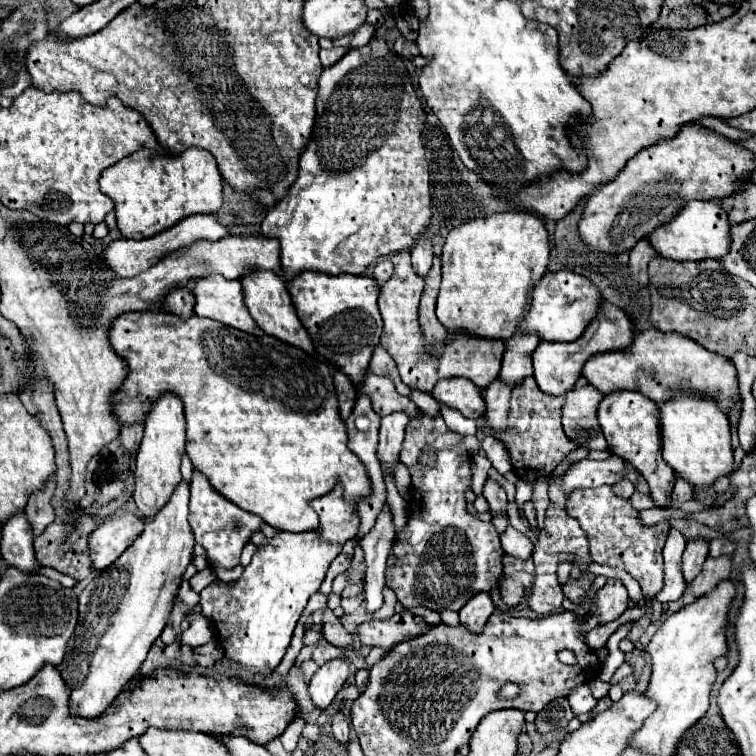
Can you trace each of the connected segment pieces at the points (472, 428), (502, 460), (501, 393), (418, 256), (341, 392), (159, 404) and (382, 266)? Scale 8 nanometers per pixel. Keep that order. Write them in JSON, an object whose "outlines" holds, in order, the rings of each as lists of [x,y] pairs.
{"outlines":[[[[439,403],[439,407],[441,407],[441,417],[445,419],[445,423],[447,423],[449,429],[453,429],[453,431],[457,431],[461,435],[475,435],[477,425],[475,425],[473,419],[463,417],[457,409],[451,409],[445,403]]],[[[486,436],[482,441],[482,449],[492,466],[501,474],[512,470],[509,455],[503,443],[493,436]]],[[[495,379],[483,393],[483,397],[487,401],[485,417],[487,417],[489,425],[495,431],[503,431],[505,429],[505,419],[507,419],[507,411],[509,411],[511,391],[513,391],[513,387],[503,383],[501,379]]],[[[419,237],[417,243],[411,247],[413,269],[419,275],[425,277],[431,269],[431,259],[433,259],[433,241],[431,241],[431,237]]],[[[338,370],[333,376],[335,391],[337,391],[337,399],[339,399],[339,417],[345,421],[349,411],[353,411],[355,405],[355,391],[351,381]]],[[[161,395],[147,417],[145,435],[137,451],[137,469],[135,469],[135,491],[133,501],[145,519],[153,519],[159,509],[171,499],[175,487],[181,479],[181,457],[185,453],[185,415],[183,405],[177,395]]],[[[383,257],[377,265],[375,265],[375,271],[373,271],[373,279],[377,281],[377,285],[383,285],[393,273],[393,263],[389,261],[389,257]]]]}

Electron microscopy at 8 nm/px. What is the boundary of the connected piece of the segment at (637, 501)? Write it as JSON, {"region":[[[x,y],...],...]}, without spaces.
{"region":[[[633,493],[633,497],[631,497],[631,505],[633,505],[633,509],[637,509],[637,511],[643,511],[643,509],[649,509],[649,507],[653,507],[653,499],[651,497],[647,497],[647,495],[643,495],[643,493]]]}

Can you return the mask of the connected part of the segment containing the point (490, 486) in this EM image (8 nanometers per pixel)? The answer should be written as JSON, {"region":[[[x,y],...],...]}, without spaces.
{"region":[[[487,479],[485,485],[483,485],[483,497],[487,499],[489,507],[491,507],[491,513],[503,513],[507,511],[507,497],[505,497],[505,489],[493,481],[493,479]]]}

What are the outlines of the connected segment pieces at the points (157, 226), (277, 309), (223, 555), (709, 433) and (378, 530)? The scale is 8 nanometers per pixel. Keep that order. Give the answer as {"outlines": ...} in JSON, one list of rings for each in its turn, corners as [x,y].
{"outlines":[[[[139,149],[127,159],[101,173],[101,193],[113,199],[117,229],[125,239],[153,237],[189,215],[213,215],[221,209],[221,173],[213,155],[205,149],[187,149],[179,157],[155,155],[153,149]]],[[[253,271],[253,273],[245,275],[245,279],[241,279],[241,285],[243,285],[243,293],[245,293],[245,305],[251,313],[251,317],[257,321],[257,325],[267,335],[273,335],[273,337],[281,339],[283,343],[299,347],[305,353],[311,353],[311,355],[315,353],[313,343],[311,343],[305,327],[301,325],[301,321],[293,309],[291,297],[289,297],[287,287],[285,287],[281,277],[277,277],[273,271]]],[[[197,471],[193,473],[193,481],[191,481],[189,511],[191,511],[189,523],[191,523],[191,529],[195,535],[195,543],[207,551],[207,555],[211,557],[213,563],[217,563],[225,569],[231,569],[239,563],[239,555],[241,555],[243,547],[247,545],[251,533],[259,531],[259,523],[261,523],[261,519],[243,511],[241,507],[237,507],[229,499],[221,497],[215,489],[211,489],[211,483],[207,481],[207,477]]],[[[685,395],[675,397],[669,403],[661,403],[659,409],[663,459],[673,467],[679,477],[695,485],[695,489],[709,489],[719,477],[733,473],[729,421],[713,399],[695,399],[691,395]]],[[[385,503],[377,515],[373,529],[361,539],[361,547],[365,551],[365,605],[371,613],[375,613],[383,605],[381,589],[385,585],[385,567],[391,545],[395,541],[393,513]]]]}

